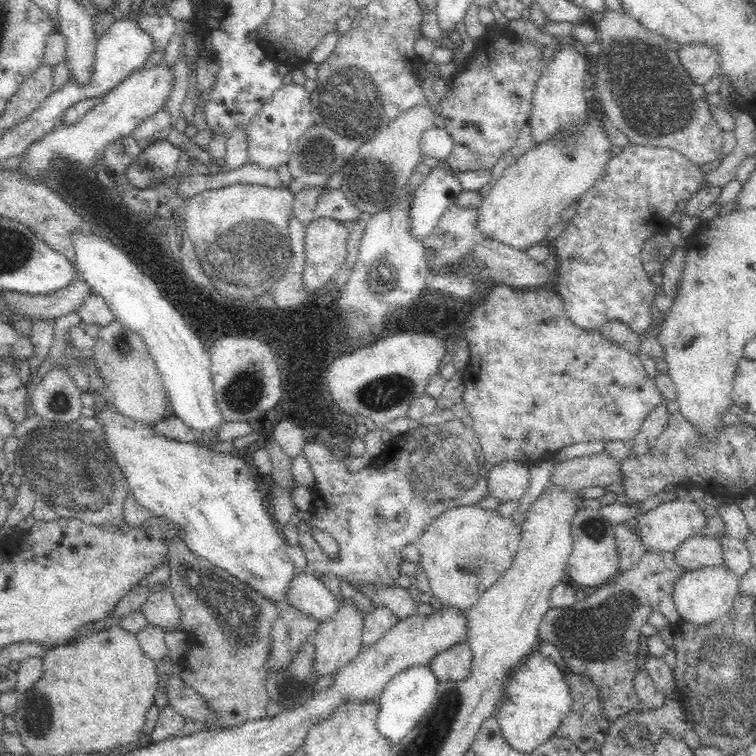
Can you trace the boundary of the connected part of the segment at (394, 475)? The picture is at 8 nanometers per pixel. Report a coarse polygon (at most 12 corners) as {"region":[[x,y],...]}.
{"region":[[466,424],[415,427],[350,472],[307,443],[305,572],[392,586],[408,546],[488,495]]}

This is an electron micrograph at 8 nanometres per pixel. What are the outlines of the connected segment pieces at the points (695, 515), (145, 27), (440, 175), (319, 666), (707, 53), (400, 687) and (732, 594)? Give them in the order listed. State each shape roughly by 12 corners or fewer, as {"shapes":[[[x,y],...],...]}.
{"shapes":[[[664,502],[629,520],[651,552],[706,526],[703,503]],[[143,13],[138,28],[165,50],[180,25],[169,14]],[[449,166],[434,167],[409,212],[410,234],[422,242],[463,190]],[[339,597],[316,627],[314,670],[337,672],[363,644],[366,613]],[[684,44],[679,59],[696,84],[719,73],[710,44]],[[429,664],[392,676],[378,732],[398,744],[426,715],[439,680]],[[724,563],[685,571],[674,583],[681,620],[725,615],[740,577]]]}

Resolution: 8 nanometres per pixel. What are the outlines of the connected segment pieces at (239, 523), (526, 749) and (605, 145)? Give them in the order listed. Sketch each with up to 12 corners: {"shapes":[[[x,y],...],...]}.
{"shapes":[[[94,418],[140,507],[280,607],[298,571],[240,456]],[[537,650],[510,671],[495,716],[525,755],[555,734],[572,697]],[[594,105],[534,144],[477,210],[486,237],[525,251],[612,158]]]}

